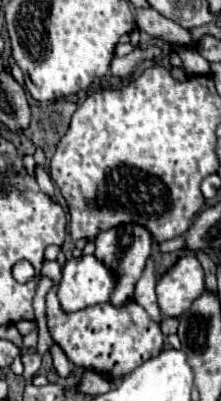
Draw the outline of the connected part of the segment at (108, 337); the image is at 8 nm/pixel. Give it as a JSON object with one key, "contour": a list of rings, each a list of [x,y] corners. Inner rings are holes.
{"contour":[[[44,260],[42,276],[48,276],[54,280],[54,286],[50,288],[46,296],[46,316],[48,316],[48,328],[52,340],[66,352],[72,364],[84,368],[84,370],[98,370],[108,372],[112,378],[122,378],[130,374],[136,366],[146,362],[148,358],[160,354],[164,350],[166,336],[160,332],[160,326],[146,314],[146,310],[130,302],[124,308],[114,308],[112,304],[96,304],[88,306],[80,312],[66,314],[60,308],[58,302],[58,284],[62,278],[62,268],[58,262]]]}

